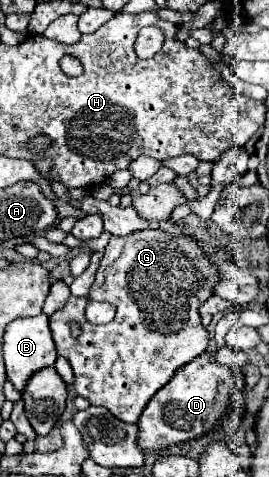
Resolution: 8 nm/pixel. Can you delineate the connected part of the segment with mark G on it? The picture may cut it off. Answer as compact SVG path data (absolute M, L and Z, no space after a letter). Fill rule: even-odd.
M153 229L137 231L137 233L127 235L127 237L111 237L109 245L105 247L105 255L103 255L103 259L101 259L101 265L99 265L99 269L97 269L97 277L95 277L95 283L93 283L89 295L87 295L87 297L69 297L67 303L65 303L65 307L59 309L59 311L55 311L55 313L49 317L49 327L51 327L51 333L53 333L53 341L55 341L57 353L63 355L63 357L67 357L69 363L71 363L71 367L73 367L73 373L75 373L73 385L75 385L77 395L85 397L91 405L107 407L117 419L121 419L121 421L125 421L125 423L137 423L137 419L139 419L141 411L145 409L147 401L169 381L169 377L171 377L181 365L185 365L185 363L189 363L191 359L195 359L197 355L205 353L205 349L207 349L207 345L209 345L209 337L207 337L207 329L205 329L203 323L201 323L199 305L207 299L209 293L213 293L213 283L215 283L215 281L217 281L217 271L215 271L215 267L207 261L205 253L199 249L199 245L197 245L197 251L195 251L195 247L193 247L191 243L187 243L187 241L183 241L183 239L175 239L175 237L171 237L169 233L163 233L163 231L153 231ZM87 301L107 301L107 303L115 305L115 307L117 307L115 319L113 319L111 323L107 323L107 325L89 325L87 319L85 319ZM73 323L77 323L79 329L81 329L81 335L79 335L79 337L73 337L73 335L71 335L71 325L73 325Z

